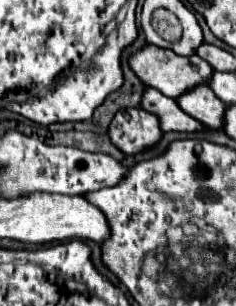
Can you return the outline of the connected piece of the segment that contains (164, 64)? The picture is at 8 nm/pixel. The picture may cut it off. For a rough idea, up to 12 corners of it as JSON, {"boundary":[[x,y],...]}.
{"boundary":[[146,45],[130,67],[166,97],[210,85],[214,69]]}

